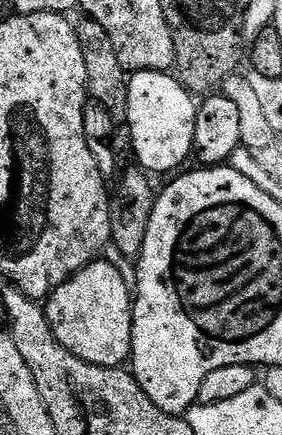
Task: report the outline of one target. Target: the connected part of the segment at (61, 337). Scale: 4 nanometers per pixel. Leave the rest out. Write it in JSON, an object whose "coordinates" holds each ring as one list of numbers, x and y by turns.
{"coordinates":[[96,261,81,268,47,296,45,310,57,341,81,361,98,367,123,367,130,360,133,291,111,263]]}

